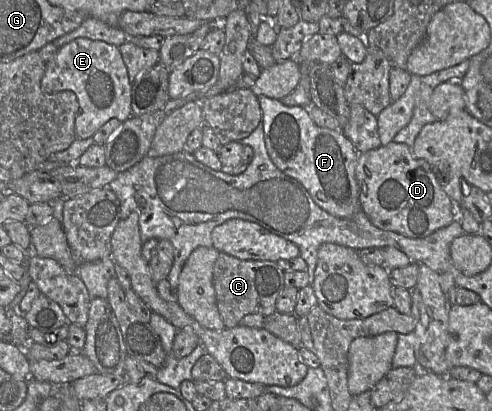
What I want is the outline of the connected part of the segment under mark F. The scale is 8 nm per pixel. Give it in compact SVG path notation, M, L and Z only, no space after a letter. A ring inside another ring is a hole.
M257 96L262 110L264 142L272 162L286 175L298 180L311 195L313 201L329 214L338 218L349 218L359 210L359 186L355 178L355 167L359 152L341 130L317 126L309 115L309 108L287 106L278 99Z

